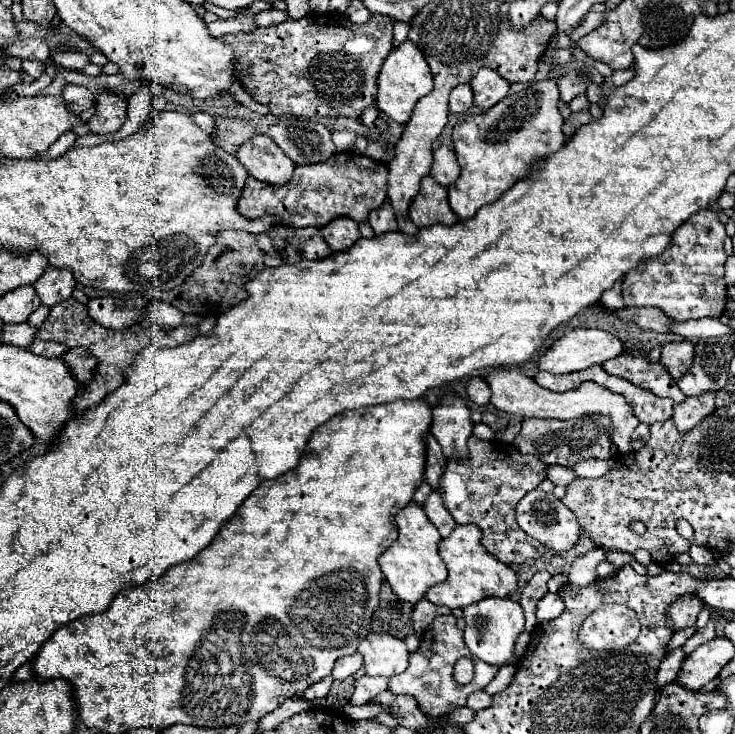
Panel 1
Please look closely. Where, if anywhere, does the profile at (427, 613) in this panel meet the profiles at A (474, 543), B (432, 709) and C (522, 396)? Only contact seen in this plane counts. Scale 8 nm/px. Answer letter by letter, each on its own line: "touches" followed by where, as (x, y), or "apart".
A: touches (437, 604)
B: touches (433, 619)
C: apart

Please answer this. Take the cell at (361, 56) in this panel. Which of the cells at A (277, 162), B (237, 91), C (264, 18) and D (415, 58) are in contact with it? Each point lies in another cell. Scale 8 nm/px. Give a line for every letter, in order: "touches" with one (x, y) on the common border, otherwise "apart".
A: apart
B: touches (253, 98)
C: touches (273, 24)
D: touches (377, 76)

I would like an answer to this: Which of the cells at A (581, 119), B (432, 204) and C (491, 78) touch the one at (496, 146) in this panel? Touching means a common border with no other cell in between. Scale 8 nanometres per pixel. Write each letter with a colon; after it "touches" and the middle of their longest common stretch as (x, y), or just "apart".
A: touches (563, 131)
B: touches (450, 206)
C: touches (493, 105)

